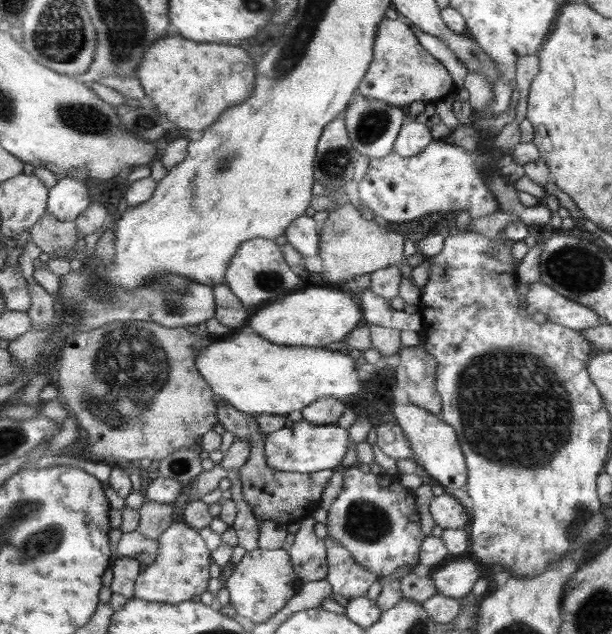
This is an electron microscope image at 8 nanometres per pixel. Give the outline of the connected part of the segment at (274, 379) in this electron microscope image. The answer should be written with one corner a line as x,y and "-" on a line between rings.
228,334
216,338
196,358
196,368
218,394
236,410
246,414
287,416
322,397
334,397
349,404
363,388
366,378
356,370
358,361
341,347
280,346
258,334

